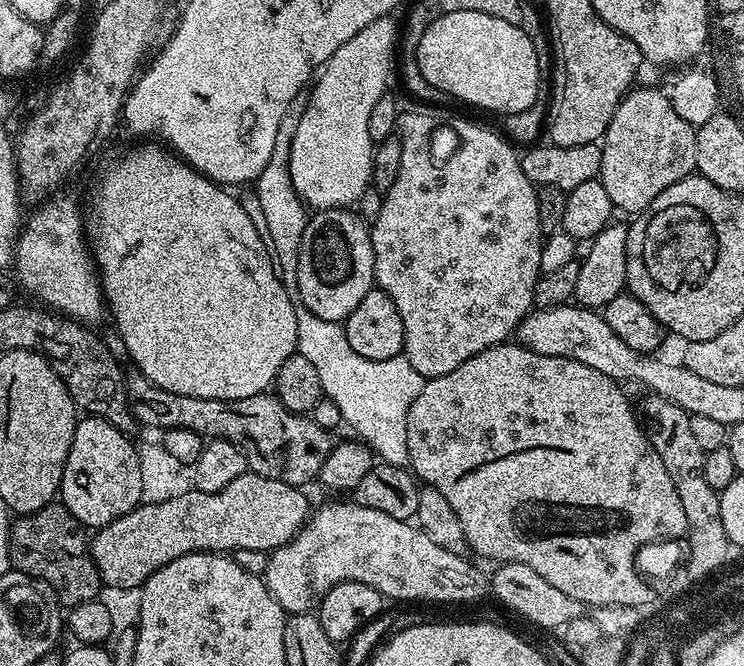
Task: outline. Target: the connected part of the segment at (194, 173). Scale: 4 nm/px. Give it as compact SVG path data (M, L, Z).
M140 142L137 148L129 150L125 156L116 156L104 169L100 172L100 177L96 180L96 197L92 200L92 220L90 216L90 248L94 253L96 261L96 270L100 278L100 287L104 289L104 298L106 301L107 311L112 312L112 320L116 323L116 332L120 335L120 340L124 343L124 348L128 351L128 356L133 360L135 371L141 372L148 381L154 386L158 386L162 390L170 390L174 394L190 394L190 398L214 398L215 400L237 400L238 398L250 398L259 392L268 392L276 383L276 375L278 370L282 370L282 362L286 362L286 358L297 355L296 339L298 338L298 322L296 314L297 305L294 303L294 296L291 291L284 288L281 281L278 280L274 270L274 262L267 252L266 246L263 244L263 236L260 233L257 221L252 221L252 216L231 196L227 187L215 184L210 178L206 178L198 170L194 170L187 162L180 159L175 152L169 150L160 142Z

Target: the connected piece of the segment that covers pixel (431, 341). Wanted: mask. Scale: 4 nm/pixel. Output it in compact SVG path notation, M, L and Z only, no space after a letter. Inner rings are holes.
M443 111L404 112L398 116L398 139L402 146L402 166L398 170L398 178L394 178L394 186L383 193L382 211L378 218L371 221L372 249L374 250L375 287L381 288L398 306L398 318L402 318L404 327L403 356L418 370L425 380L433 380L442 374L450 374L450 370L462 366L466 358L474 358L482 350L495 344L505 343L515 333L524 317L533 311L534 289L542 275L540 270L540 245L542 233L538 222L537 185L522 174L520 156L517 149L499 131L491 132L472 120L463 120L460 116L443 116Z

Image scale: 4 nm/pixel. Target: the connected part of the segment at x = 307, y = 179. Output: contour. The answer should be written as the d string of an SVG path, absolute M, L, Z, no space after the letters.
M383 16L370 22L370 26L362 26L362 30L358 30L350 42L334 50L307 93L308 105L304 112L299 113L289 148L288 166L293 188L309 209L348 208L355 205L371 185L374 141L370 138L370 114L389 91L392 63L395 65L398 60L398 24L394 21L392 16Z

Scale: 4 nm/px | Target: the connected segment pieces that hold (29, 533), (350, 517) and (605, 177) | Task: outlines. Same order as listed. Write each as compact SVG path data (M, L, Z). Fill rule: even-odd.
M59 502L50 503L29 516L17 515L11 521L8 559L15 571L24 572L39 583L49 584L56 591L56 599L61 605L81 604L101 595L100 575L92 561L85 529L76 521L74 514L70 514L70 510Z
M346 500L315 509L295 538L269 555L262 578L272 597L289 615L317 609L322 598L344 581L362 581L390 600L448 604L487 595L487 571L475 569L469 562L467 557L435 545L417 525Z
M633 87L622 98L622 102L618 106L618 110L614 110L614 118L608 124L602 137L602 147L600 149L600 174L599 182L602 186L606 186L606 194L610 194L610 202L613 209L624 212L632 212L631 214L639 214L644 212L650 206L650 202L654 202L654 198L658 198L658 194L662 194L662 190L666 190L666 186L674 186L674 182L678 182L682 178L693 175L696 172L696 128L690 122L686 122L686 118L678 115L678 110L674 110L672 105L672 97L667 91L659 92L656 88L640 88Z

